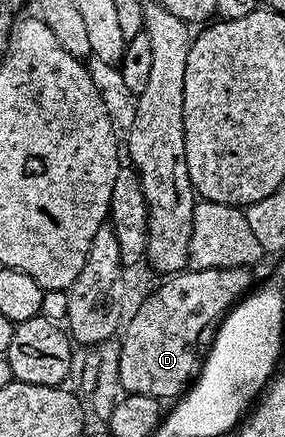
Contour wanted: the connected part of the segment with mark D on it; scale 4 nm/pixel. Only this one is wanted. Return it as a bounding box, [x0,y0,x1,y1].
[118,267,251,399]

